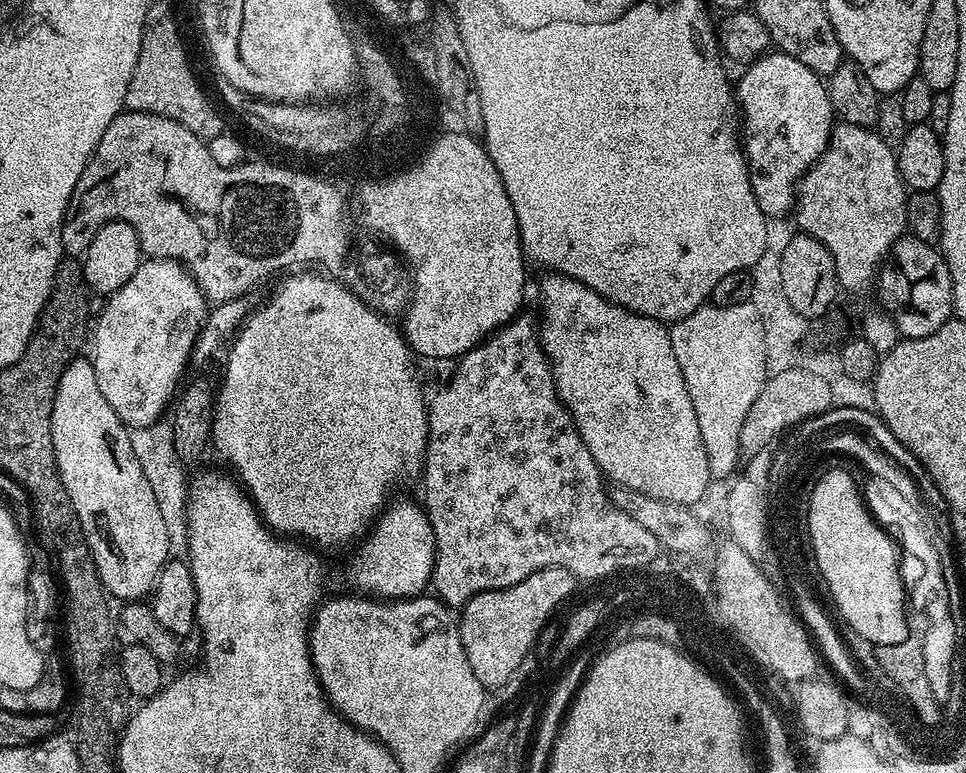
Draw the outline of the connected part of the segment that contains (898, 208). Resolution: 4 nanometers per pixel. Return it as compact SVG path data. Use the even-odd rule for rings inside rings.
M840 122L833 127L828 149L813 162L798 185L794 217L805 235L818 238L830 250L841 289L860 294L871 286L873 289L880 265L907 229L907 197L893 145L877 136L871 127Z

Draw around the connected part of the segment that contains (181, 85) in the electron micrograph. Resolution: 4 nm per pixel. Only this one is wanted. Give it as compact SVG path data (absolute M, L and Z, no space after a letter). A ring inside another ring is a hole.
M149 3L142 30L142 46L138 62L134 66L134 74L130 78L130 86L126 90L124 106L130 112L149 112L155 116L170 118L186 126L190 134L207 142L212 140L212 133L220 129L220 120L216 120L214 115L217 107L209 109L204 104L192 76L189 76L183 53L180 52L180 41L177 40L177 33L181 29L171 3L169 5Z

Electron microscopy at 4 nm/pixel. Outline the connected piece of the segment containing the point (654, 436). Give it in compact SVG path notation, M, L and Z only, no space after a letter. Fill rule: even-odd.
M549 271L548 276L540 280L540 312L544 317L538 320L538 335L540 337L540 347L548 355L548 362L552 369L552 377L556 383L556 393L560 400L568 407L568 413L572 416L572 423L576 426L576 433L586 442L586 450L594 458L594 462L599 466L601 473L613 485L620 485L623 480L638 482L638 491L642 494L654 494L658 499L658 494L670 502L670 496L678 496L684 490L686 492L696 492L702 484L702 480L696 480L696 476L712 476L710 474L710 462L702 458L702 430L698 430L698 414L694 414L694 402L690 402L690 390L686 390L686 378L682 378L682 366L678 366L678 358L674 358L674 346L670 342L670 331L661 321L643 316L637 312L631 312L629 308L623 308L617 304L611 304L605 296L600 296L592 288L588 288L582 282L578 282L569 276L562 276L559 272Z

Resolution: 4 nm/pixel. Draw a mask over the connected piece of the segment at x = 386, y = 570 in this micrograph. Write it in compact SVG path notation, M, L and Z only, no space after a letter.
M408 500L394 504L383 509L382 515L359 541L360 549L348 564L348 580L356 587L353 589L369 598L409 600L411 596L421 595L432 578L436 543L423 507Z

